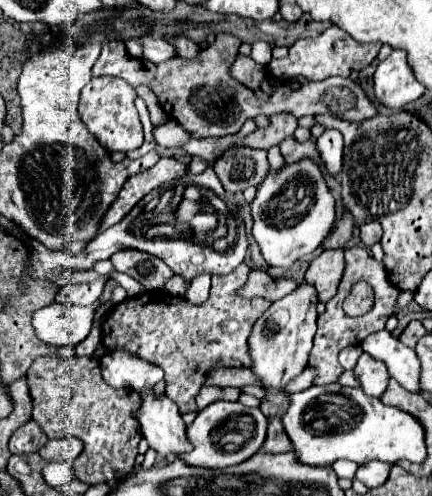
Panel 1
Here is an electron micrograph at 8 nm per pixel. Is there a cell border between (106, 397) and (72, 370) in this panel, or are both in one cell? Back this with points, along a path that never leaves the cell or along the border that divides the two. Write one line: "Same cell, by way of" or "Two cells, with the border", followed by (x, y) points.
Same cell, by way of (87, 385)

